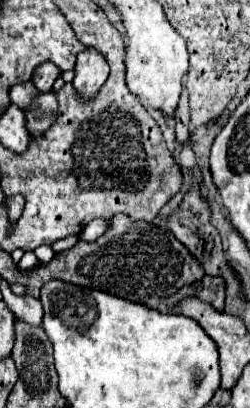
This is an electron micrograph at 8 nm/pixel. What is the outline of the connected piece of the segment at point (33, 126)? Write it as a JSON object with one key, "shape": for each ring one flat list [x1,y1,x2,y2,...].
{"shape":[[55,91,37,95,35,101,27,109,23,109,23,113,25,113,27,129,33,135,47,131,53,125,53,121,57,119,57,95,55,95]]}

